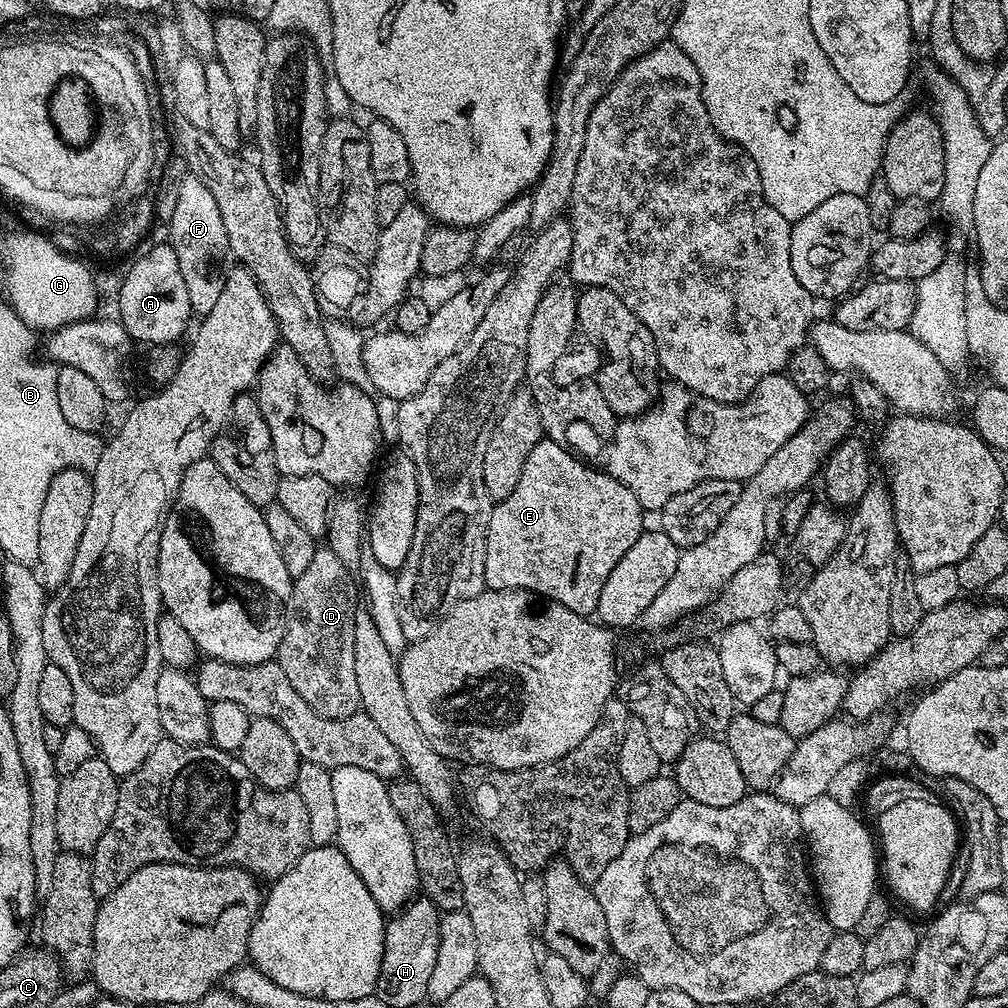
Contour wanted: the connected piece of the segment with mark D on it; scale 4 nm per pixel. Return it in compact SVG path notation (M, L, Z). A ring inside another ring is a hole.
M317 547L306 574L295 577L286 630L275 655L294 690L327 720L341 720L361 711L358 678L354 675L354 614L358 601L352 576L353 569L342 566L331 548Z

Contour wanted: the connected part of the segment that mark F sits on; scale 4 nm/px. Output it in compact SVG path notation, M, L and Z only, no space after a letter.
M189 174L182 182L182 190L178 190L178 202L174 206L174 218L166 222L167 239L174 254L178 254L178 270L182 270L182 282L186 282L186 295L190 297L190 306L197 317L203 318L214 310L218 297L222 295L224 278L230 268L230 242L226 238L226 226L222 226L222 214L218 210L218 202L214 202L214 194L202 186L197 176Z

